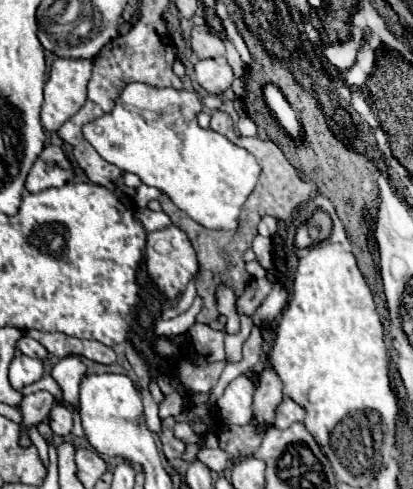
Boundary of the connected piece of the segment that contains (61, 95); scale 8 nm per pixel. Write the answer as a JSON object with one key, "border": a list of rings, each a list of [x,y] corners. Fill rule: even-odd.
{"border":[[[64,60],[52,64],[50,78],[44,86],[42,126],[56,132],[86,102],[86,84],[92,72],[92,60]]]}

